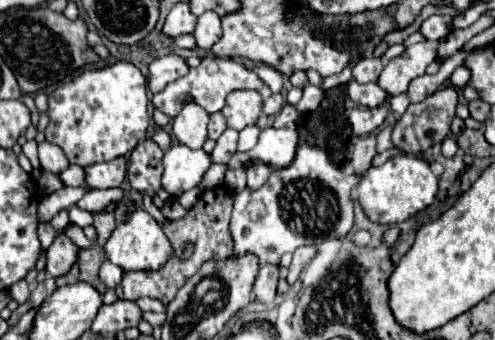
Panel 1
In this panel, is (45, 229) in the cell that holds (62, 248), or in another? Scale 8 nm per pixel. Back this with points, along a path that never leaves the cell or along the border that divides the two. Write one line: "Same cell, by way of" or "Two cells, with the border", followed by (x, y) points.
Two cells, with the border (47, 250), (54, 243), (54, 240), (64, 233)

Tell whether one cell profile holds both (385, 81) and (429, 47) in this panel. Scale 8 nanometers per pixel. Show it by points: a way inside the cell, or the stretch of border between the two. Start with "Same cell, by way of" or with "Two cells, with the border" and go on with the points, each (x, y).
Same cell, by way of (393, 68), (407, 63)

